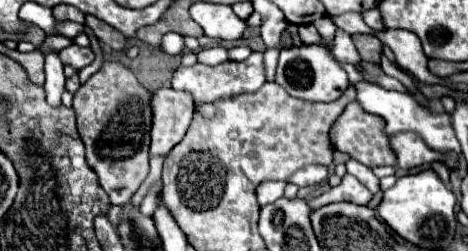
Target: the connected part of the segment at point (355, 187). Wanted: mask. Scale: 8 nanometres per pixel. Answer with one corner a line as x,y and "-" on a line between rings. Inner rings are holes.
346,173
342,177
342,183
338,187
332,187
324,195
312,199
310,201
310,207
312,209
318,209
322,205
336,203
336,201
348,201
348,203
356,203
356,205
368,205
370,199
372,199
372,193
358,179
354,179
354,175

